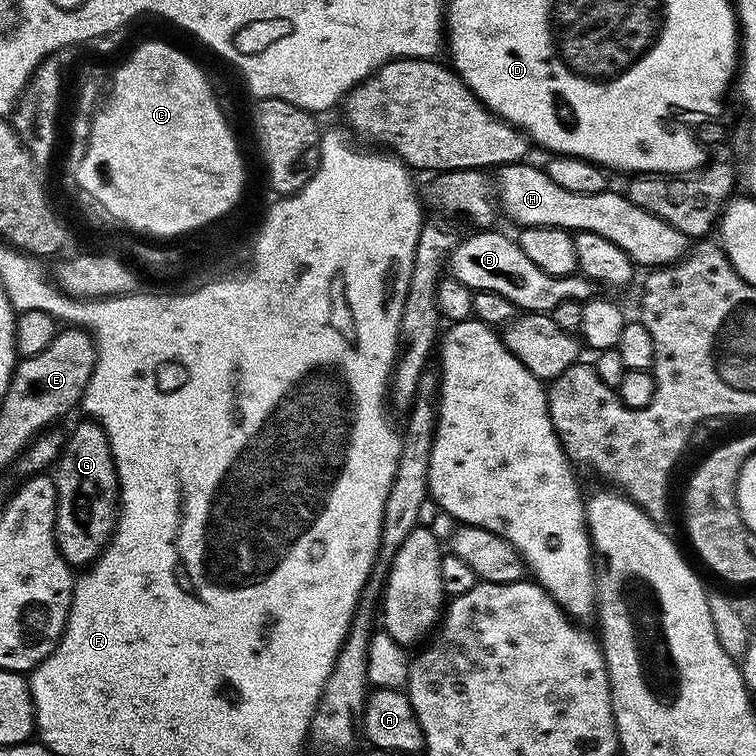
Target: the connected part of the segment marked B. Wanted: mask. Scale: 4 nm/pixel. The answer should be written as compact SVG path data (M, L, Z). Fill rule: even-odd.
M475 231L465 241L459 241L448 256L449 275L474 292L471 306L475 319L489 326L504 326L514 320L518 310L521 313L552 314L559 304L567 300L583 302L593 299L594 284L587 276L555 276L538 270L538 266L522 254L519 243L513 237L510 239L498 231Z

